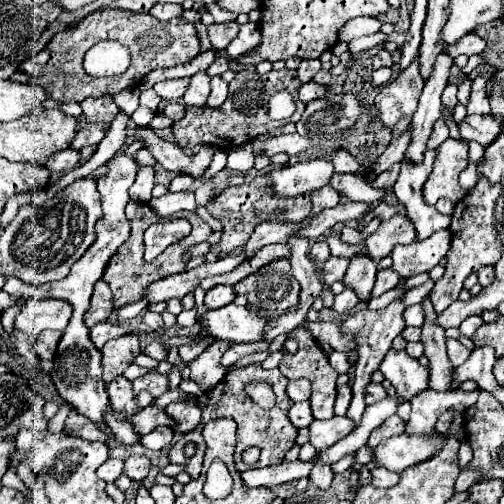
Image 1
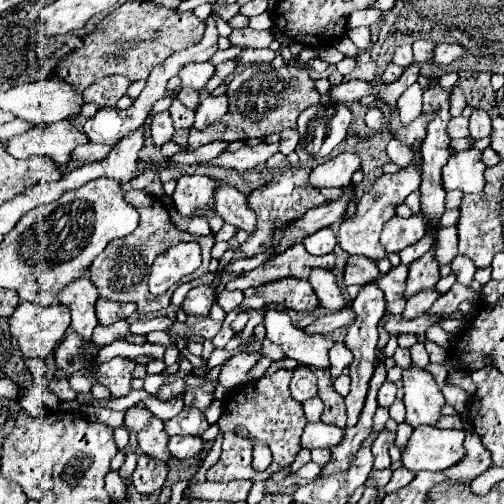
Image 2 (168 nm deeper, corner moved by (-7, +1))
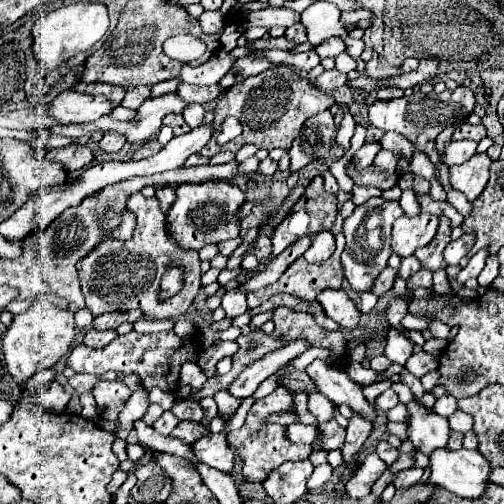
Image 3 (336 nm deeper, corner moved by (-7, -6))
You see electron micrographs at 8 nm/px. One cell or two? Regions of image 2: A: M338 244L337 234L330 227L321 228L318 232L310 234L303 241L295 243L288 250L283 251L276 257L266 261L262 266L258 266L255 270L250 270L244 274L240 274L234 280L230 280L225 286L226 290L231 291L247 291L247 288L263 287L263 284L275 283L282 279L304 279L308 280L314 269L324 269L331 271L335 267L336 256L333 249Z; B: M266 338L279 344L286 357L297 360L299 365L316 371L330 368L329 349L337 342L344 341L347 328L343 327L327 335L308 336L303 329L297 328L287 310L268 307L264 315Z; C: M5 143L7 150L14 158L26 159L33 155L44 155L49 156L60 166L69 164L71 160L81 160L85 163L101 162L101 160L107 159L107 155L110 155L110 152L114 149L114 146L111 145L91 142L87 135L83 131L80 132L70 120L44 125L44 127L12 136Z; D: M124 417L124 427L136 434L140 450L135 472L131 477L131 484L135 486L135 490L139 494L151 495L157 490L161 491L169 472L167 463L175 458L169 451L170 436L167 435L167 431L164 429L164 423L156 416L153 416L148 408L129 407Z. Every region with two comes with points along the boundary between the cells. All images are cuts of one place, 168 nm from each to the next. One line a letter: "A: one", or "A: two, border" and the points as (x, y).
A: two, border (302, 241), (301, 243), (304, 248), (314, 255), (333, 252)
B: one
C: two, border (89, 141), (80, 144), (73, 151), (72, 159)
D: two, border (140, 453), (146, 453), (166, 463)

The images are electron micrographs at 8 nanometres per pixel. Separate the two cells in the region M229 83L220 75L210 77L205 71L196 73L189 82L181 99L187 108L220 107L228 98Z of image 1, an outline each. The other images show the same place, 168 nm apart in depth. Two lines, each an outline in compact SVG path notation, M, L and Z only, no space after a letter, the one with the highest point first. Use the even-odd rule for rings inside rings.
M205 71L196 73L196 75L190 79L187 91L185 91L184 96L181 97L185 107L205 107L211 92L210 80L211 77L207 75Z
M220 75L211 77L210 80L211 92L205 106L210 108L220 107L228 98L229 83L226 83Z

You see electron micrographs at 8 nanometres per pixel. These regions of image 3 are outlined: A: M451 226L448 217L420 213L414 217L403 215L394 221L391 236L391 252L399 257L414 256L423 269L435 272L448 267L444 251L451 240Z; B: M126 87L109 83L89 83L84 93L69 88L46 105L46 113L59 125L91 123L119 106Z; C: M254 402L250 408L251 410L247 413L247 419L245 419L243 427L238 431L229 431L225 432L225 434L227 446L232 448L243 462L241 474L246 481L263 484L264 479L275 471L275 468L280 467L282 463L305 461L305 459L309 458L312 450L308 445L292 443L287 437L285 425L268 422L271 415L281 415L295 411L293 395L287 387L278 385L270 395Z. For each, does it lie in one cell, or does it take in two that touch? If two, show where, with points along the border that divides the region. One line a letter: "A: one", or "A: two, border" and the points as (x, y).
A: two, border (438, 216), (438, 225), (432, 238), (427, 244), (419, 247), (413, 253), (414, 255)
B: two, border (84, 93), (102, 95), (114, 106)
C: one

